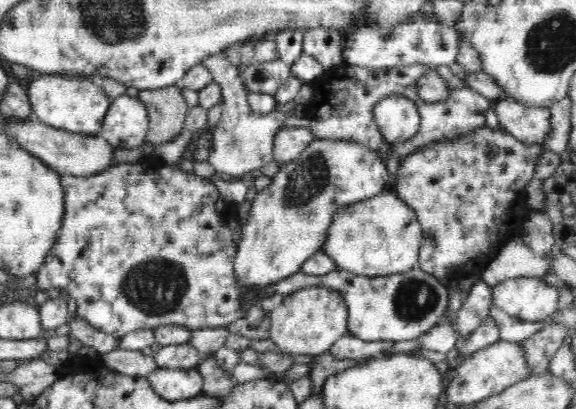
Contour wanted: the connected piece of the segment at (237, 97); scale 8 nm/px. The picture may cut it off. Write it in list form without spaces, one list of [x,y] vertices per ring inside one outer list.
[[[223,54],[206,59],[204,65],[212,73],[214,82],[222,89],[223,106],[221,119],[212,128],[213,148],[208,162],[214,167],[216,174],[231,179],[242,175],[249,176],[250,172],[255,170],[260,171],[263,166],[274,161],[274,136],[282,123],[295,111],[286,113],[274,109],[262,118],[256,116],[248,104],[248,92],[239,75],[239,67],[232,66]]]

